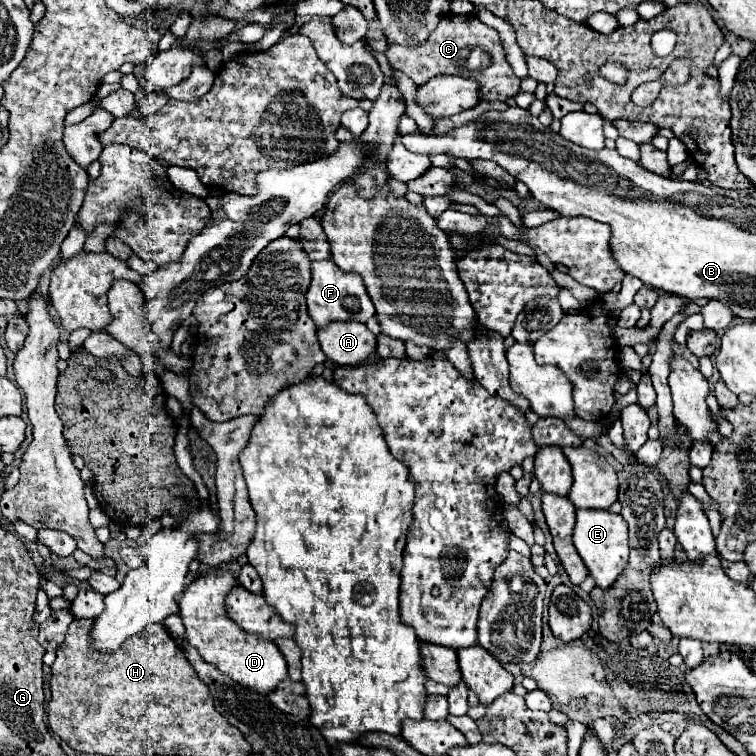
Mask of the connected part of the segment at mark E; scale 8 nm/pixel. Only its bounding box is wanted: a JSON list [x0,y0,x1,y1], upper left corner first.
[574,508,628,588]

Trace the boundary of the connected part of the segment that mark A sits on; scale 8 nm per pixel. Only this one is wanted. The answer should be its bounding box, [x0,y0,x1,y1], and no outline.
[318,322,376,366]

